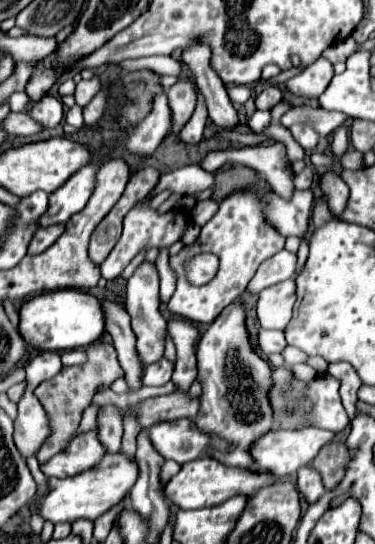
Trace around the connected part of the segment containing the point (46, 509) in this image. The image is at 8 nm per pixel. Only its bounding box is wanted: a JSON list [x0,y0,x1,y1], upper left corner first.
[40,451,140,523]

